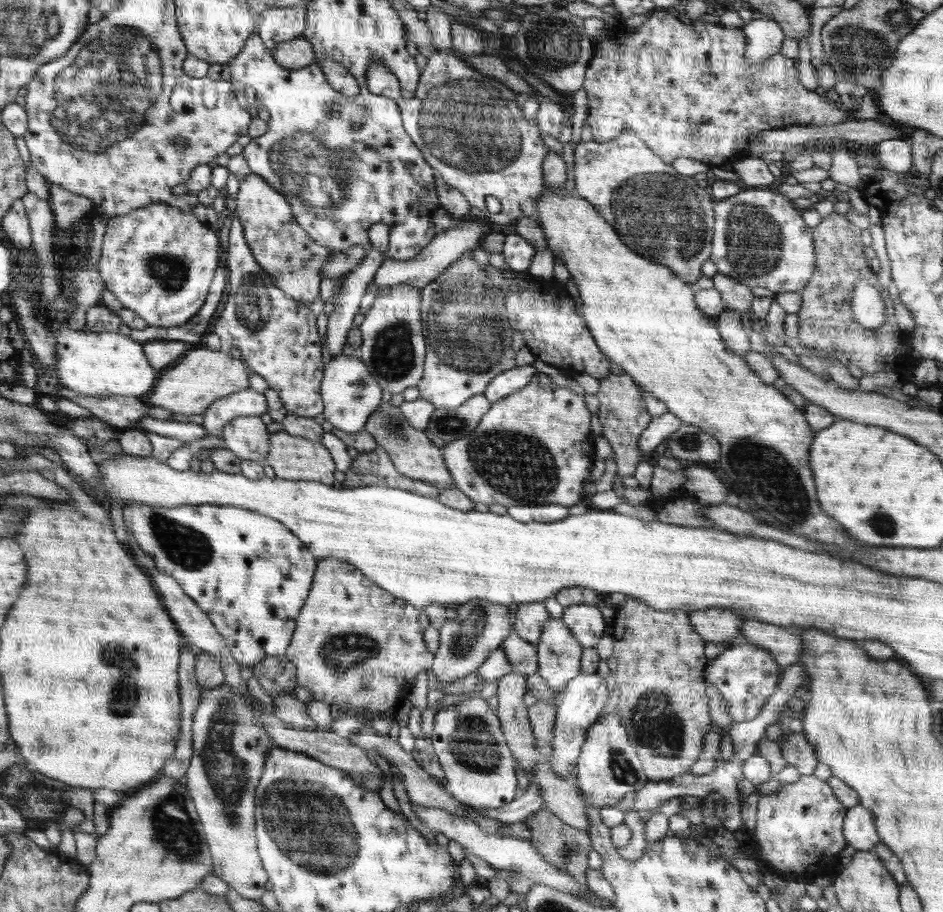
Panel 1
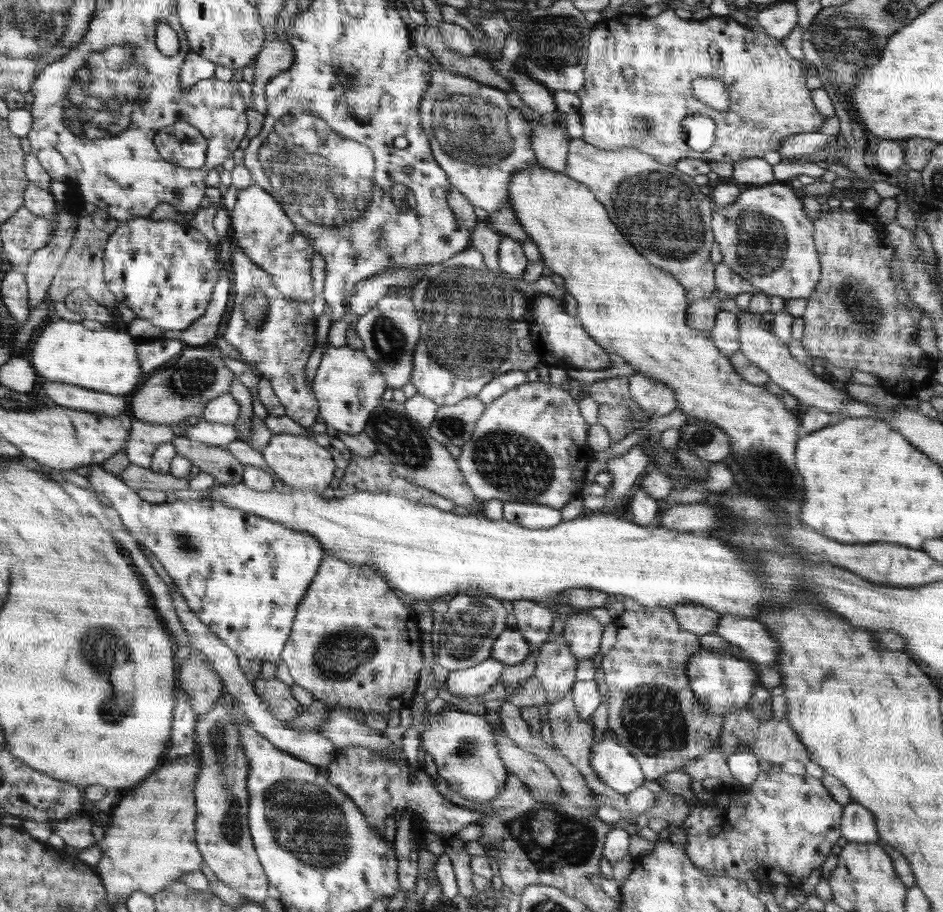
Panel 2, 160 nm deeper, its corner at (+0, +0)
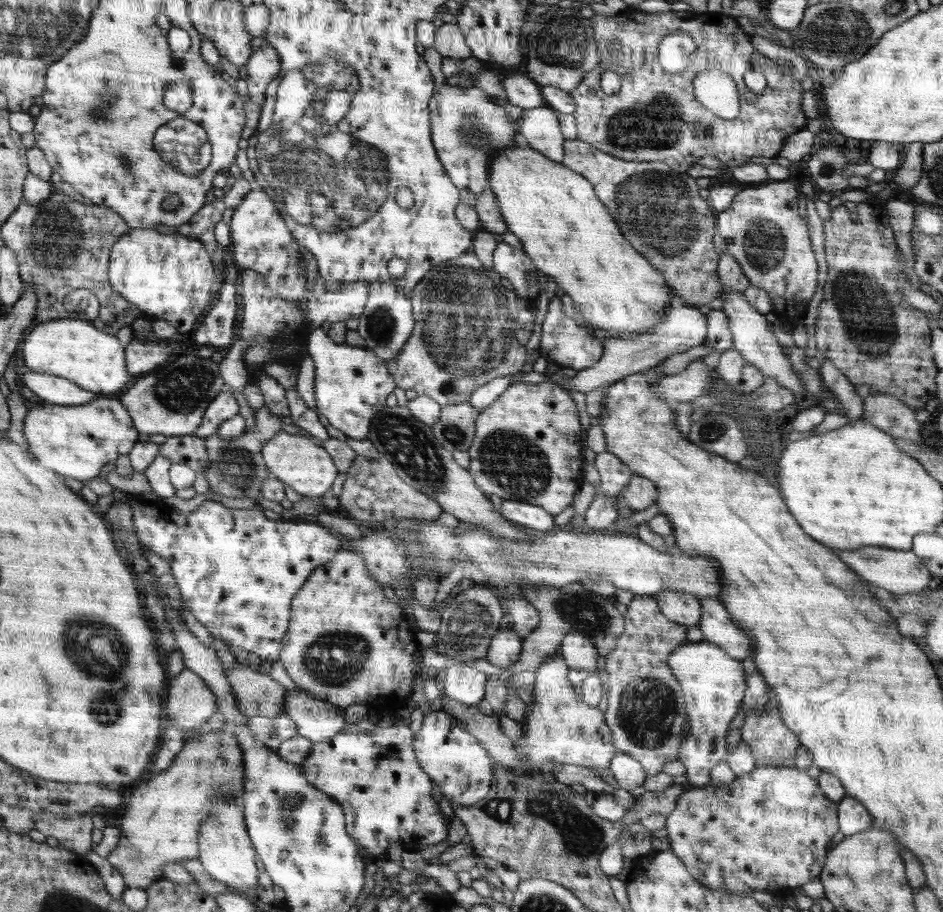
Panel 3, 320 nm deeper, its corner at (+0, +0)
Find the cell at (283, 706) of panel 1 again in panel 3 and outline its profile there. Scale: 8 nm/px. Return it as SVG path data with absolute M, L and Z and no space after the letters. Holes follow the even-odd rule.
M238 662L226 675L242 715L274 718L284 713L287 690L270 674L262 674Z

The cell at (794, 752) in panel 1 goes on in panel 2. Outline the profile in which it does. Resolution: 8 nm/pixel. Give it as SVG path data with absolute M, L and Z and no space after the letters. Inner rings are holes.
M738 709L728 715L721 716L722 733L718 744L722 748L722 754L728 758L732 754L741 750L750 750L758 759L764 759L772 764L782 765L787 761L802 762L806 765L811 762L810 753L796 732L782 720L771 719L766 722L760 722L752 716L751 712L746 709Z

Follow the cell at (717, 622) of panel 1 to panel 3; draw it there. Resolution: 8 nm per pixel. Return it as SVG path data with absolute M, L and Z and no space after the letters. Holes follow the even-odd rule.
M674 589L661 590L655 597L660 612L675 623L687 628L699 626L701 617L700 601L689 592Z

